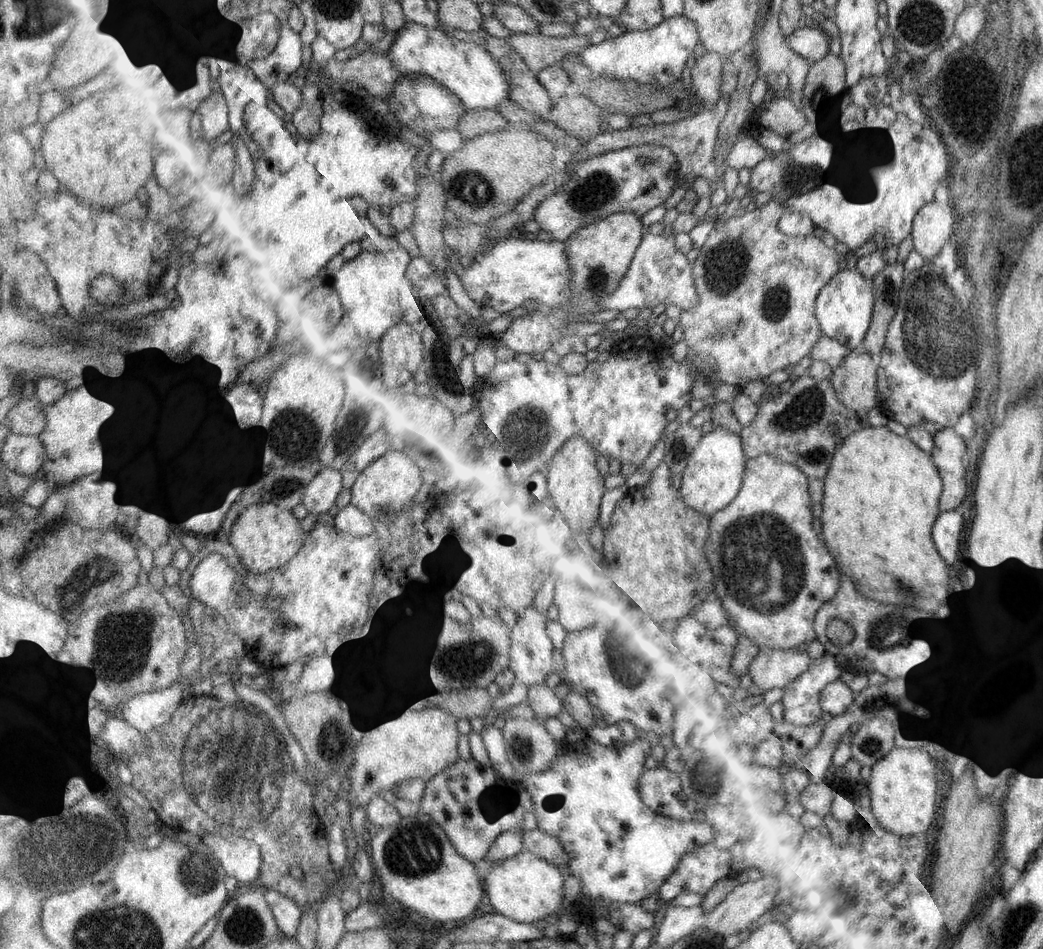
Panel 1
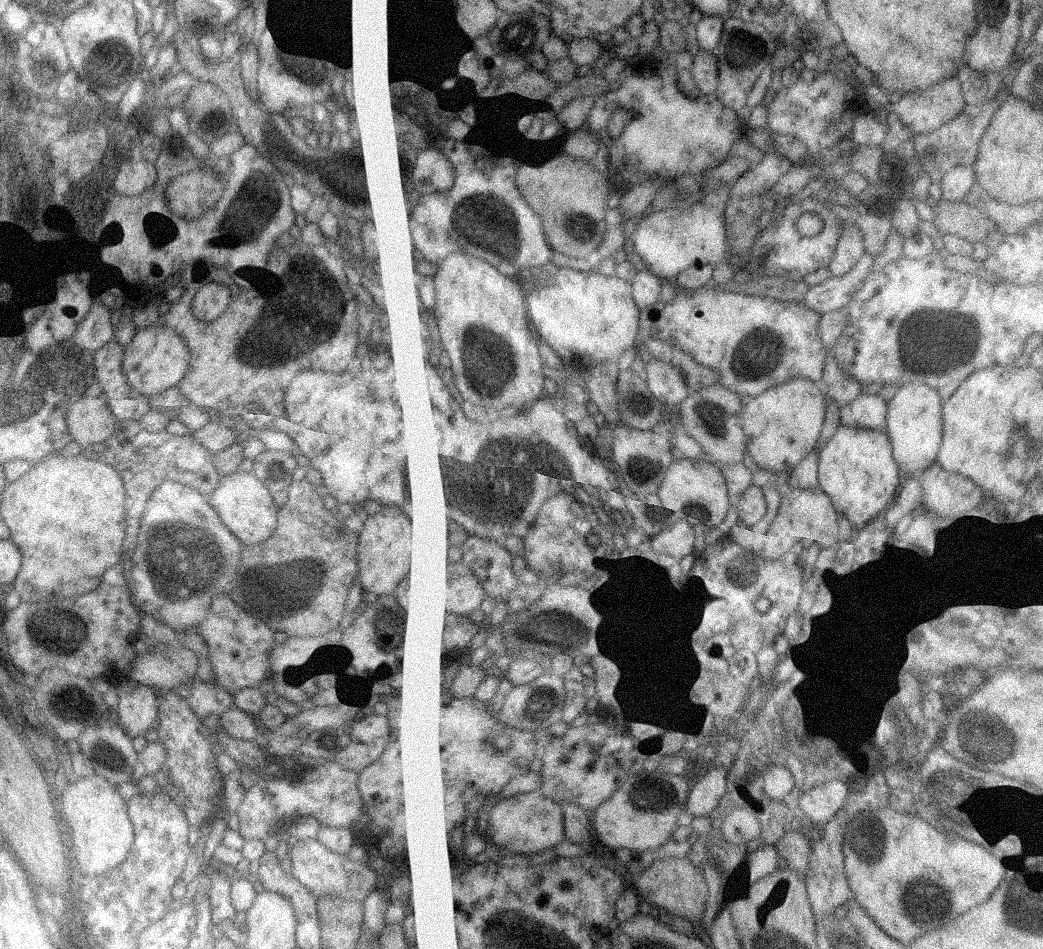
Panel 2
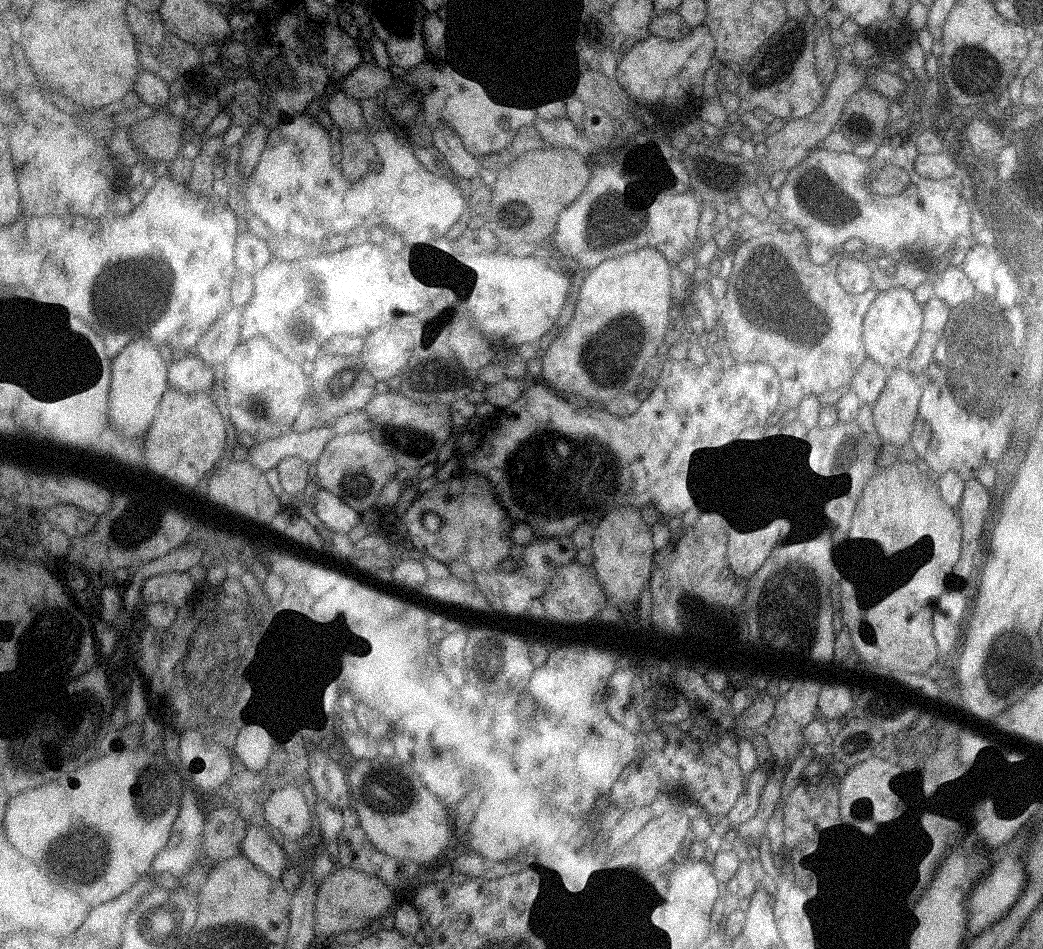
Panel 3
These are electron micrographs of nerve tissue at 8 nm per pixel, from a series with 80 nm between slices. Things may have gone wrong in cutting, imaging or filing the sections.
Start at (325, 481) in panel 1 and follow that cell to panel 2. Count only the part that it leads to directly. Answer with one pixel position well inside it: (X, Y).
(750, 508)

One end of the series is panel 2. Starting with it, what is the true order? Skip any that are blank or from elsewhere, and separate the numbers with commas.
2, 3, 1

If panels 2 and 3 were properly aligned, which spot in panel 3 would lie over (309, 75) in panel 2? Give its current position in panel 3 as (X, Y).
(760, 82)

